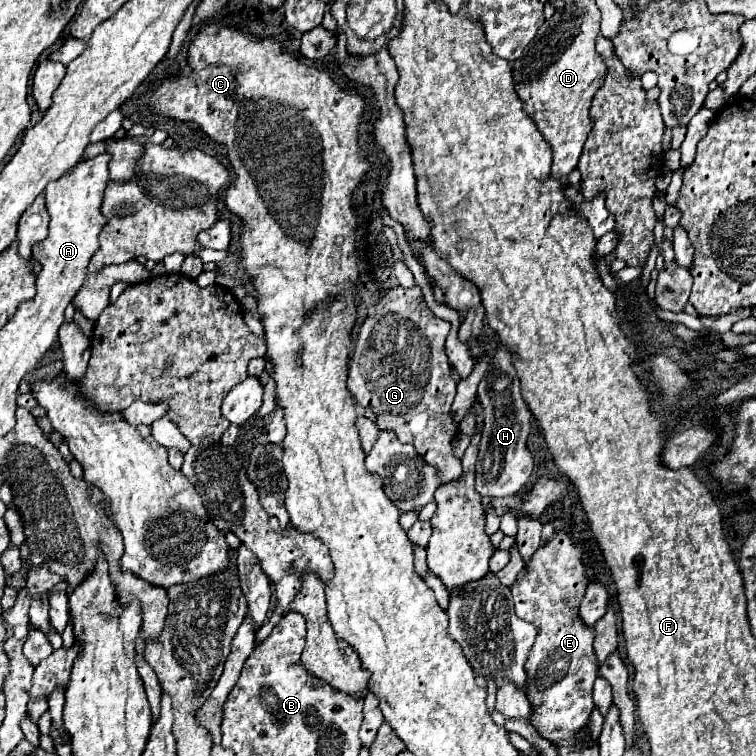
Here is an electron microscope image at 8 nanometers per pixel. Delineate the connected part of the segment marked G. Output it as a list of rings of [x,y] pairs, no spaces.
[[[394,286],[376,306],[370,308],[366,320],[362,322],[348,370],[348,390],[354,400],[364,408],[370,406],[370,410],[378,416],[376,424],[380,430],[392,430],[402,442],[412,444],[416,452],[424,458],[424,462],[428,462],[428,466],[434,466],[440,472],[440,484],[448,484],[462,476],[460,460],[452,452],[452,440],[458,432],[458,424],[452,420],[456,382],[450,376],[452,370],[444,352],[450,326],[450,322],[440,320],[432,314],[418,286]]]

